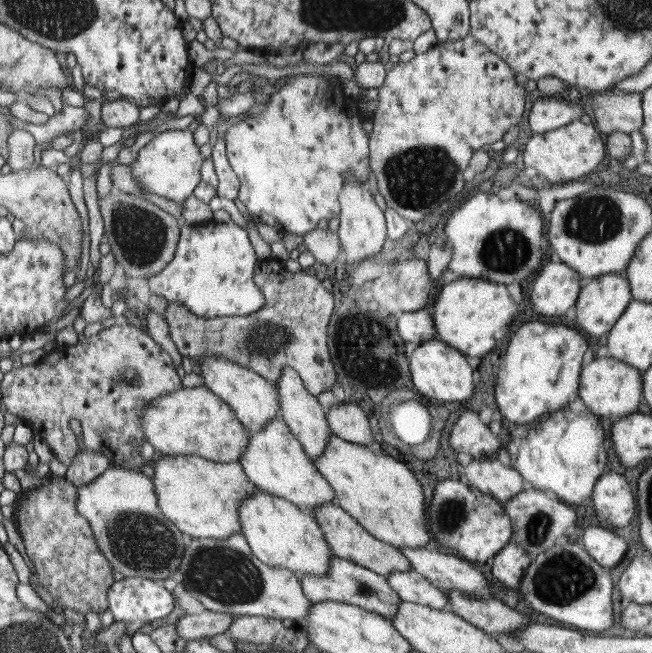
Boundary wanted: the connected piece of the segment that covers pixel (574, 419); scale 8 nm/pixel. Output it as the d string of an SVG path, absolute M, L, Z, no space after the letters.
M565 406L551 413L538 430L530 430L523 438L516 437L507 450L510 467L522 475L535 490L551 493L564 502L580 504L592 498L595 485L606 466L604 428L600 426L594 412L576 414Z

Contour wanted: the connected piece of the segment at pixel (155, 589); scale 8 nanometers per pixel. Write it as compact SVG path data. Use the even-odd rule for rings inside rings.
M124 577L123 580L112 583L108 591L108 607L116 621L126 623L127 630L137 632L146 622L158 624L159 620L171 614L176 609L174 594L168 592L163 580L150 580L140 577Z

